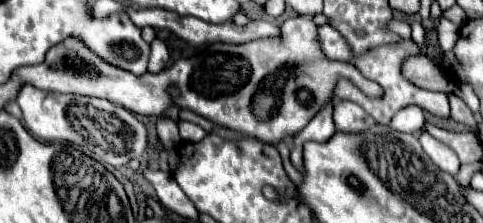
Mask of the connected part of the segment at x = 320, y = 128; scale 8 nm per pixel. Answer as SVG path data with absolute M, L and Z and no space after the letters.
M326 102L322 106L322 110L308 122L308 126L294 136L294 148L290 152L292 164L298 170L302 170L302 144L308 142L308 140L326 142L334 132L336 132L336 128L334 128L334 122L332 122L332 102Z

